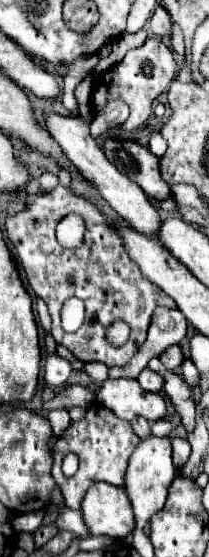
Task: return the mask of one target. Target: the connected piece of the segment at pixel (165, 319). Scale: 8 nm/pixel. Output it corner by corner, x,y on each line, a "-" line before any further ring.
158,307
152,315
148,339
144,341
140,351
136,351
136,357
132,357
132,361
122,369
110,369
108,380
120,378
122,375
138,377
152,357
158,357
166,347
182,341
182,337
186,335
186,325
188,321
178,309

